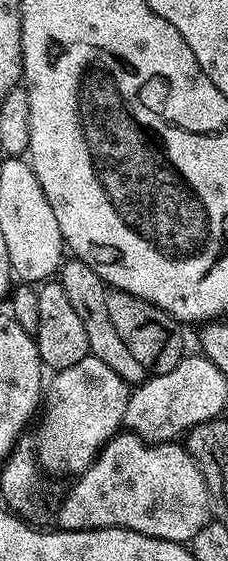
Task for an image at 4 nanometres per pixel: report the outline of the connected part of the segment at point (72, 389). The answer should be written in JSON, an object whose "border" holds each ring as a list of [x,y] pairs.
{"border":[[[88,356],[73,367],[58,370],[45,389],[47,422],[39,433],[37,457],[55,473],[78,475],[91,465],[99,450],[120,432],[132,386],[101,359]]]}

